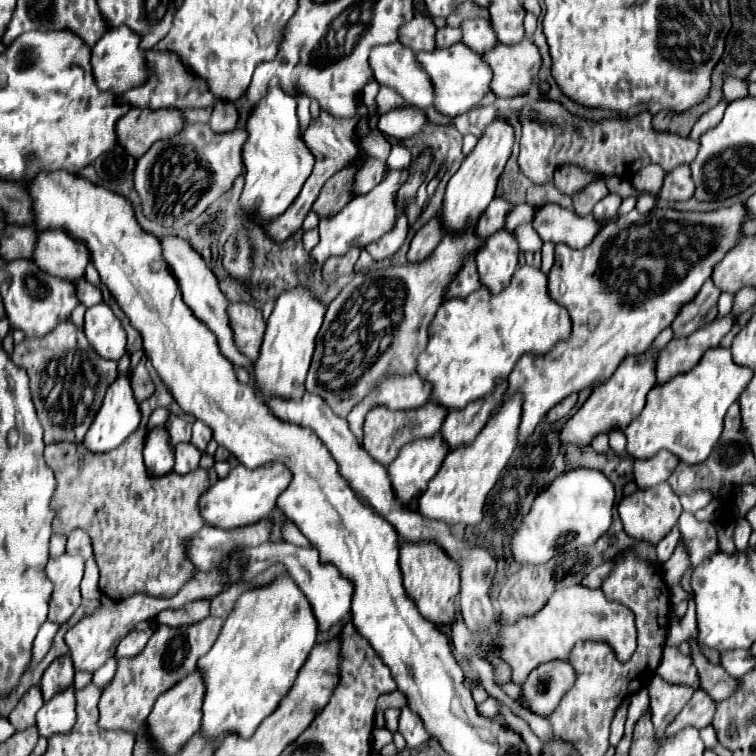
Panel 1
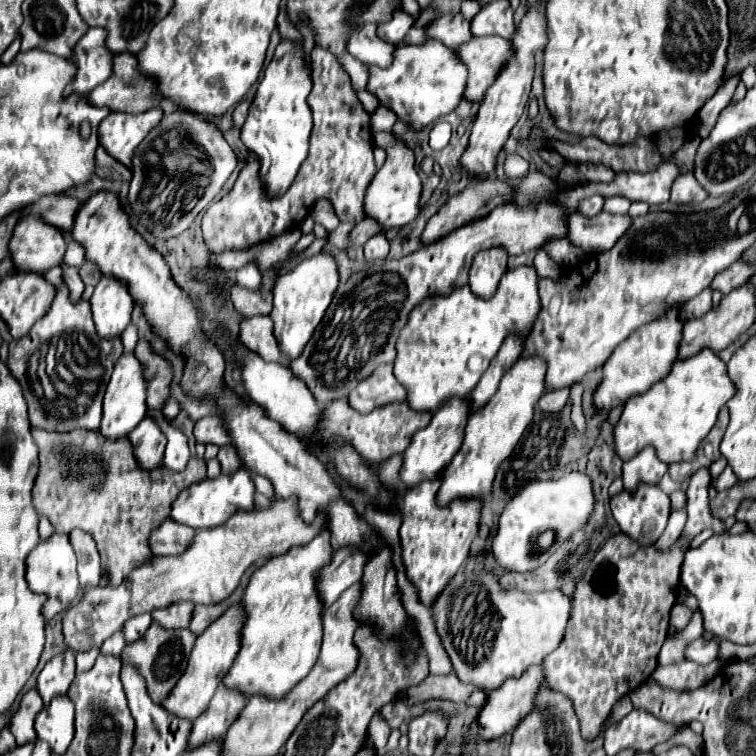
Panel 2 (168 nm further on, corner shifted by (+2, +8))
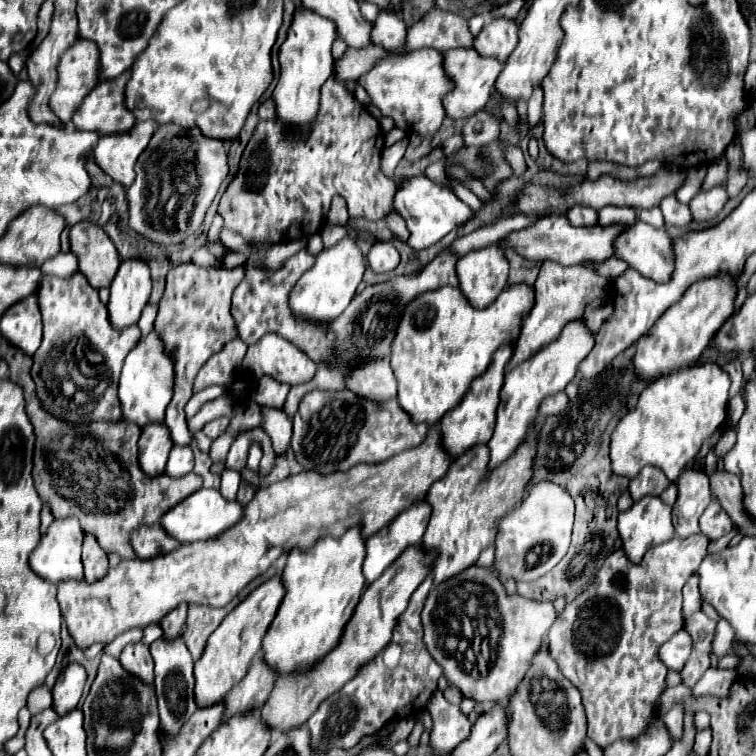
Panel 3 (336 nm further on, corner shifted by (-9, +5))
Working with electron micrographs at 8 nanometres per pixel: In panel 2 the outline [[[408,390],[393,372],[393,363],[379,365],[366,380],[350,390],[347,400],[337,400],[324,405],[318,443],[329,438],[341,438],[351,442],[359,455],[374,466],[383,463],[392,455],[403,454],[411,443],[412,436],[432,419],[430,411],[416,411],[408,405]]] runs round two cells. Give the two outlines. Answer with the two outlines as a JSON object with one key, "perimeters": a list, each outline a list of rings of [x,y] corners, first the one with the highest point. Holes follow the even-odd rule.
{"perimeters":[[[[393,363],[379,365],[366,380],[350,390],[347,402],[360,414],[367,414],[389,403],[407,402],[408,390],[393,372]]],[[[337,400],[324,405],[317,440],[321,443],[329,438],[345,439],[352,443],[358,454],[362,455],[366,461],[378,466],[392,455],[403,454],[411,443],[412,436],[418,430],[428,426],[432,414],[430,411],[413,410],[408,402],[389,403],[367,414],[360,414],[350,407],[347,400]]]]}

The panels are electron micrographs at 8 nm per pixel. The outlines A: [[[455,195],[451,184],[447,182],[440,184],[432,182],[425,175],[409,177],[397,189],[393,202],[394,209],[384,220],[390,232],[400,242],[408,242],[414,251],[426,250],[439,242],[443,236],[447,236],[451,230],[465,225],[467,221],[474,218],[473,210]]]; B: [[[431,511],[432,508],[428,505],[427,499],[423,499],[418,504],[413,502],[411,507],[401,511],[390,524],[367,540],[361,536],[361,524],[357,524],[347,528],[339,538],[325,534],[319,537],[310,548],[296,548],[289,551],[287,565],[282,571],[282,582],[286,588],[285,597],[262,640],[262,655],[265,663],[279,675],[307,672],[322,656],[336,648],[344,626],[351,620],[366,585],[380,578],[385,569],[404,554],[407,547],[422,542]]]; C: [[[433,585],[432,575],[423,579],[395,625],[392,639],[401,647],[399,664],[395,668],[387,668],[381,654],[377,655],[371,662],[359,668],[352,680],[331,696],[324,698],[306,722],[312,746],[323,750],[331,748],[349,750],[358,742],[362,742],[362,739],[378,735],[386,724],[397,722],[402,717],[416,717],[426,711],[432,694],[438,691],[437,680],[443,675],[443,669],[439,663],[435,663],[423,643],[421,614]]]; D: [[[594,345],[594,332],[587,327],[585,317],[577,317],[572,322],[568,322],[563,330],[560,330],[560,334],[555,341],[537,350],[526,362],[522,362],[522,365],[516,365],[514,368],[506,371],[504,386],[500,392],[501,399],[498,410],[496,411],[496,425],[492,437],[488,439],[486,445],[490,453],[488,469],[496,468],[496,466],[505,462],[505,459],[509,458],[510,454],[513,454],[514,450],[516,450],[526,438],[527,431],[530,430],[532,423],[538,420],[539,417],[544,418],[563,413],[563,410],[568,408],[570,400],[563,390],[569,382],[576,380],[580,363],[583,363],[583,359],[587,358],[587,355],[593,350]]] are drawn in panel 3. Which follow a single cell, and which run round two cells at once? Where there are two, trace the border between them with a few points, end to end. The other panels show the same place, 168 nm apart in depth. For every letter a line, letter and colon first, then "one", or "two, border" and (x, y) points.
A: two, border (394, 208), (406, 225), (409, 234), (408, 241)
B: two, border (366, 540), (365, 558), (361, 571), (366, 584)
C: one
D: two, border (562, 391), (553, 393), (540, 402), (537, 410), (539, 416)

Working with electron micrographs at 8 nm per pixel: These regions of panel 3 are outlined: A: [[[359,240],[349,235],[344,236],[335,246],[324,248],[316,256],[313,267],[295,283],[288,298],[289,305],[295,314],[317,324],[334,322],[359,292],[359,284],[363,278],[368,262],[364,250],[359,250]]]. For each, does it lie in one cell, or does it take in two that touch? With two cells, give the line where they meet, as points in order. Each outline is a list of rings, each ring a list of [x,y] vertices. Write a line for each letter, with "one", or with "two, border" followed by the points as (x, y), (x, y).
A: one

